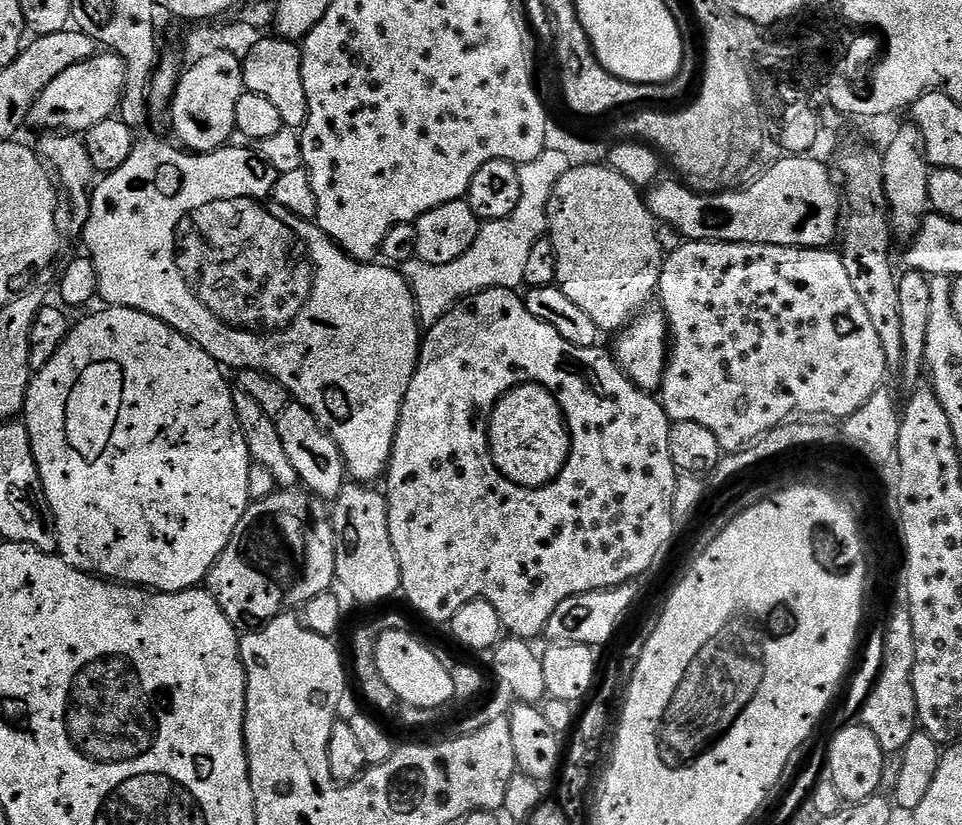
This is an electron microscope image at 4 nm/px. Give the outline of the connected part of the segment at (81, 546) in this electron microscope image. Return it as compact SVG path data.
M101 307L101 312L88 316L71 325L68 336L58 346L58 354L46 362L33 375L24 399L22 422L30 434L30 446L46 498L50 502L52 517L56 523L58 555L67 564L83 572L121 584L151 588L158 592L181 592L187 588L199 588L208 579L208 572L218 562L222 550L230 542L242 514L246 514L249 499L249 475L254 463L253 453L248 451L246 438L238 426L238 418L232 401L233 385L224 375L225 369L216 363L206 350L202 350L190 338L178 334L166 322L145 312L129 308Z

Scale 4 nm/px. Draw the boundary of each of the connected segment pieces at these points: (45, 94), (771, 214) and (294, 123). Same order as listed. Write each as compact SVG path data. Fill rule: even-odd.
M97 54L86 62L70 66L70 70L62 70L62 74L58 74L58 78L54 78L54 82L50 82L46 90L42 90L40 97L32 103L28 124L41 128L39 131L44 134L83 134L90 130L90 126L98 126L98 122L106 122L106 118L117 115L125 86L124 59L115 54Z
M784 154L781 157L777 164L770 165L741 192L695 192L679 179L661 179L647 189L648 209L661 225L672 228L685 241L828 248L831 240L837 239L842 221L842 192L829 165L824 165L820 160L811 160L812 156L808 154Z
M271 38L260 40L243 57L244 86L249 93L261 95L278 110L283 127L303 129L308 117L306 86L302 82L302 48L299 43Z

